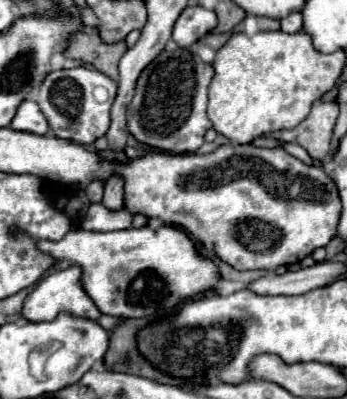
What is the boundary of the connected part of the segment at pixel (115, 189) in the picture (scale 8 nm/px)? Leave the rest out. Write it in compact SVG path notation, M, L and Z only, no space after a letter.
M110 177L104 185L104 197L102 197L102 205L110 211L120 211L124 207L122 203L122 179L120 177Z

